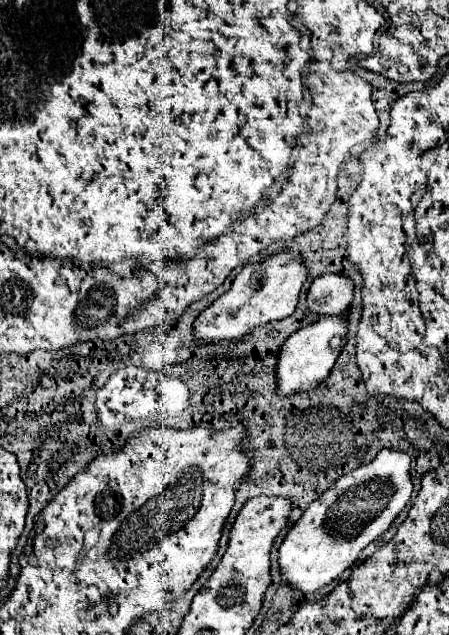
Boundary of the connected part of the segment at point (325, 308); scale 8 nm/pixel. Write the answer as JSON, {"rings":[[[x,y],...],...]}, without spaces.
{"rings":[[[326,273],[312,281],[308,291],[310,311],[316,315],[340,315],[354,297],[354,283],[342,273]]]}

